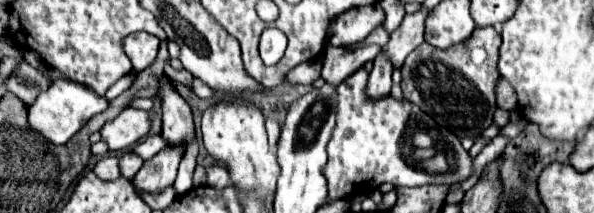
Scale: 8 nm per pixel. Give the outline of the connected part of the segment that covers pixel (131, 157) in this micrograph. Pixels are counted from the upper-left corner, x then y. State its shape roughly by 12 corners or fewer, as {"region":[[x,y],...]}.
{"region":[[134,152],[120,156],[120,172],[132,180],[144,160]]}

